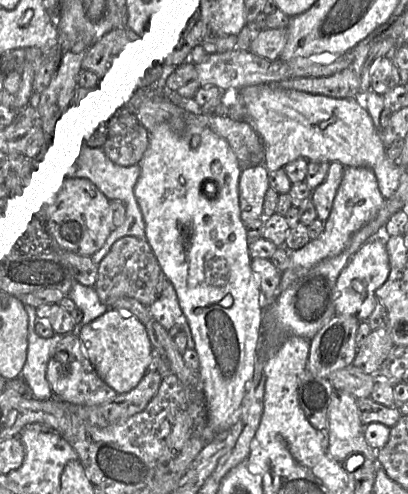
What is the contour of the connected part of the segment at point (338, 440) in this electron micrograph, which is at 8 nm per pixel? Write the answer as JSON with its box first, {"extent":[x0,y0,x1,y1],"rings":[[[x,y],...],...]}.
{"extent":[327,390,376,465],"rings":[[[334,390],[328,408],[327,450],[343,465],[354,454],[361,454],[370,461],[376,460],[376,451],[364,437],[364,425],[356,401],[350,393]]]}

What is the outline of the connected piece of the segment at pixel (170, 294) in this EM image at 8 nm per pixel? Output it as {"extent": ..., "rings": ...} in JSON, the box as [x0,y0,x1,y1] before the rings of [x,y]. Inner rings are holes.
{"extent":[149,280,195,350],"rings":[[[166,280],[165,287],[160,297],[149,306],[149,310],[153,318],[155,318],[167,331],[172,326],[179,326],[180,330],[185,333],[187,348],[194,350],[195,343],[188,321],[180,308],[176,291],[169,280]]]}

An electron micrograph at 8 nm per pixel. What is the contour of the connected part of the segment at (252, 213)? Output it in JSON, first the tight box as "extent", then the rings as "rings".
{"extent":[239,164,268,223],"rings":[[[263,164],[243,167],[239,179],[239,207],[244,223],[262,217],[268,188],[268,171]]]}

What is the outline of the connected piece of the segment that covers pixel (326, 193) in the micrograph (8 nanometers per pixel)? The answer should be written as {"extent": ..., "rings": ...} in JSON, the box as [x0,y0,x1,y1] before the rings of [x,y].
{"extent":[312,162,344,221],"rings":[[[338,162],[329,163],[329,168],[323,182],[312,190],[312,200],[317,218],[326,221],[332,208],[333,200],[343,177],[344,166]]]}

